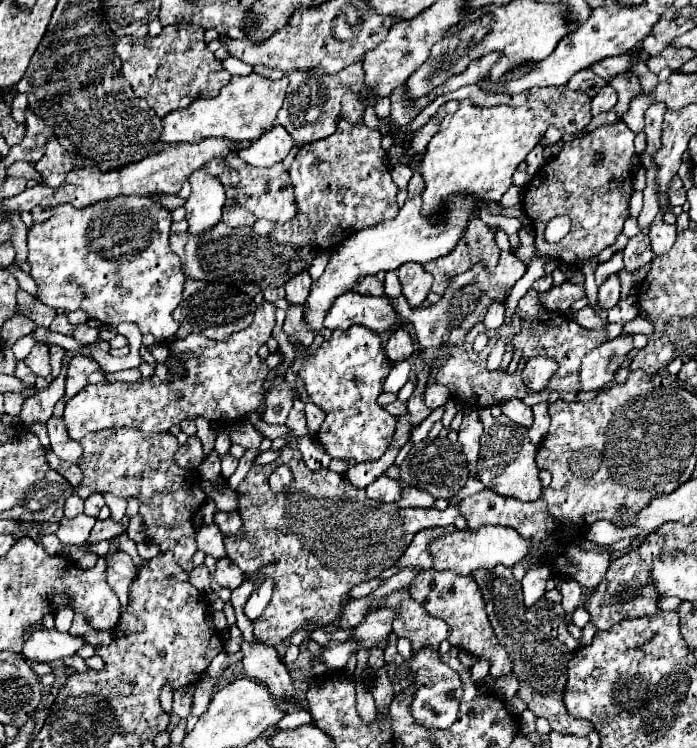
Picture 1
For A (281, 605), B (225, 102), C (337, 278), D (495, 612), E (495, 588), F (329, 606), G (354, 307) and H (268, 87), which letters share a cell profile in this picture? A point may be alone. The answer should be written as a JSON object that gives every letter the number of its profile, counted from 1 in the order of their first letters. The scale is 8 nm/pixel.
{"A":1,"B":2,"C":3,"D":4,"E":4,"F":1,"G":5,"H":2}

